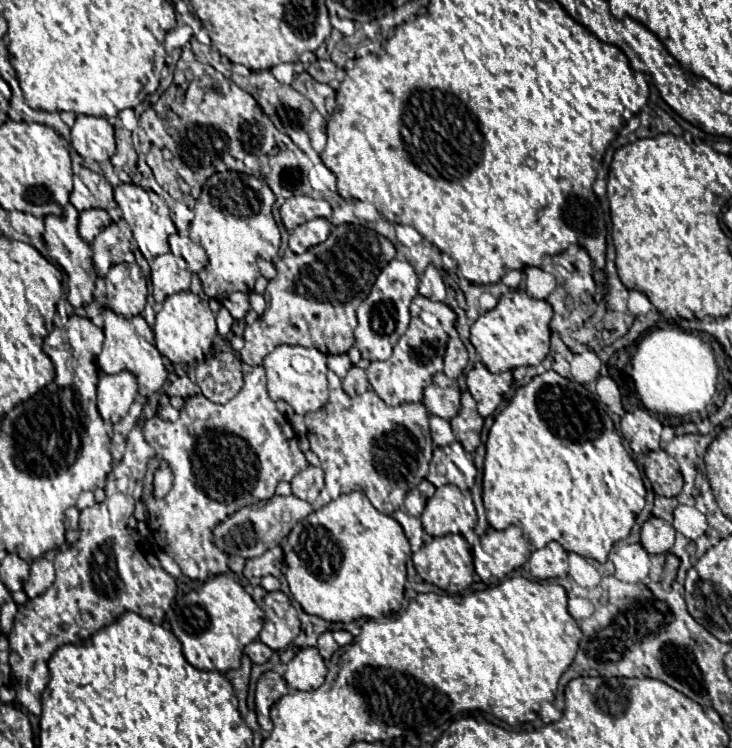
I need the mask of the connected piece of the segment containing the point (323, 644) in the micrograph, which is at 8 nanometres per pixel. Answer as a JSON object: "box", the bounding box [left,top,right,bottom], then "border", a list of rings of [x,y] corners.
{"box":[318,632,340,662],"border":[[[324,632],[320,638],[318,638],[318,650],[320,650],[320,656],[328,662],[330,660],[330,656],[338,650],[340,646],[338,646],[338,642],[334,640],[334,636],[332,636],[332,632]]]}

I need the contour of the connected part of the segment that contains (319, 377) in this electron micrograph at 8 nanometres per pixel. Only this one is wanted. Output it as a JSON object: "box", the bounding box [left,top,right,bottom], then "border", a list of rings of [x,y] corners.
{"box":[264,346,328,416],"border":[[[278,346],[264,358],[264,370],[268,378],[268,392],[274,400],[288,402],[296,414],[304,416],[308,412],[320,410],[328,402],[328,380],[326,380],[326,354],[316,348],[304,346]]]}

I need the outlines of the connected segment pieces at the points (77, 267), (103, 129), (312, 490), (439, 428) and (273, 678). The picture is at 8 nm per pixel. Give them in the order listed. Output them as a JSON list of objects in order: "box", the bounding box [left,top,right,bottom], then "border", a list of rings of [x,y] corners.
[{"box":[44,204,98,308],"border":[[[72,204],[64,208],[60,216],[46,216],[44,218],[46,232],[44,232],[44,242],[48,248],[48,256],[60,264],[61,269],[68,275],[68,302],[74,308],[88,306],[94,300],[94,286],[98,280],[98,274],[92,264],[92,248],[86,244],[80,234],[78,234],[78,212]]]},{"box":[72,116,116,162],"border":[[[76,116],[76,124],[72,126],[72,146],[82,158],[92,158],[96,162],[102,162],[104,158],[110,158],[116,152],[116,142],[114,142],[114,128],[106,118],[96,118],[96,116]]]},{"box":[290,466,324,504],"border":[[[308,466],[304,472],[296,474],[290,484],[292,484],[292,494],[294,496],[314,504],[314,500],[320,494],[320,490],[324,488],[324,470]]]},{"box":[430,416,456,446],"border":[[[430,416],[430,434],[432,434],[432,442],[436,446],[448,446],[456,440],[452,434],[450,422],[444,418],[438,418],[438,416]]]},{"box":[256,672,290,732],"border":[[[264,672],[256,684],[256,714],[258,714],[258,724],[264,732],[272,730],[272,720],[270,720],[270,708],[274,702],[282,696],[290,694],[290,688],[286,680],[276,674],[276,672]]]}]

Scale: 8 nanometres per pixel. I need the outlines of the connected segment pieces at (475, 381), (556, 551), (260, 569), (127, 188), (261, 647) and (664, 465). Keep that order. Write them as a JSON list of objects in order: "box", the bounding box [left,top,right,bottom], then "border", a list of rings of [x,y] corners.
[{"box":[466,362,512,416],"border":[[[482,362],[474,364],[474,368],[466,374],[468,390],[478,402],[480,416],[490,416],[502,404],[504,394],[512,388],[512,372],[492,374]]]},{"box":[530,542,568,580],"border":[[[550,542],[542,550],[534,550],[530,556],[530,572],[536,580],[566,576],[568,552],[558,542]]]},{"box":[243,546,284,579],"border":[[[280,546],[264,552],[258,558],[250,558],[246,560],[246,566],[243,569],[243,576],[247,579],[262,578],[262,576],[280,576],[282,574],[282,566],[284,566],[284,556]]]},{"box":[114,184,176,262],"border":[[[120,184],[120,186],[114,188],[114,200],[122,208],[124,220],[132,228],[132,234],[134,234],[134,238],[138,242],[138,248],[140,248],[140,252],[144,254],[144,258],[148,262],[152,262],[160,254],[170,252],[168,236],[176,232],[176,226],[172,224],[170,210],[168,210],[168,206],[166,206],[166,202],[162,198],[158,198],[154,192],[148,194],[144,188],[134,186],[134,184]]]},{"box":[244,640,272,664],"border":[[[256,640],[256,642],[252,642],[252,644],[248,644],[248,646],[244,648],[244,654],[246,654],[254,664],[264,664],[264,662],[270,660],[272,650],[270,650],[266,644],[262,644],[260,640]]]},{"box":[644,450,684,496],"border":[[[664,450],[648,452],[644,462],[644,474],[652,482],[652,488],[658,496],[678,496],[684,486],[684,478],[680,474],[680,468],[672,456],[668,456]]]}]

